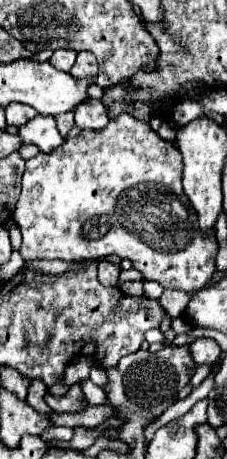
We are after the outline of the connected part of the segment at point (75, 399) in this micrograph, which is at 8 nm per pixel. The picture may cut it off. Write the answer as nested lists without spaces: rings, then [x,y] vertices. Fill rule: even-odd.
[[[73,384],[65,396],[51,396],[51,394],[45,394],[45,402],[55,410],[55,412],[81,412],[87,404],[87,398],[81,390],[81,384]]]

